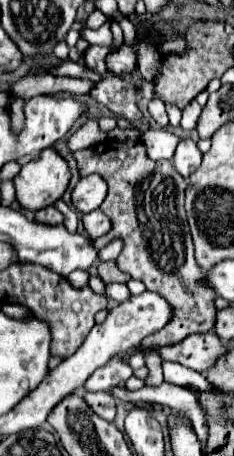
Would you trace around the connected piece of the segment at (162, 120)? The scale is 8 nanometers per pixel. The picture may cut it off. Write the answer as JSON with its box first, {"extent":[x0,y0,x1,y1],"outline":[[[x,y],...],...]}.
{"extent":[148,100,168,128],"outline":[[[152,100],[152,102],[148,104],[148,112],[150,112],[150,116],[152,116],[162,128],[168,126],[168,116],[166,116],[166,108],[164,108],[164,102],[162,102],[162,100]]]}

